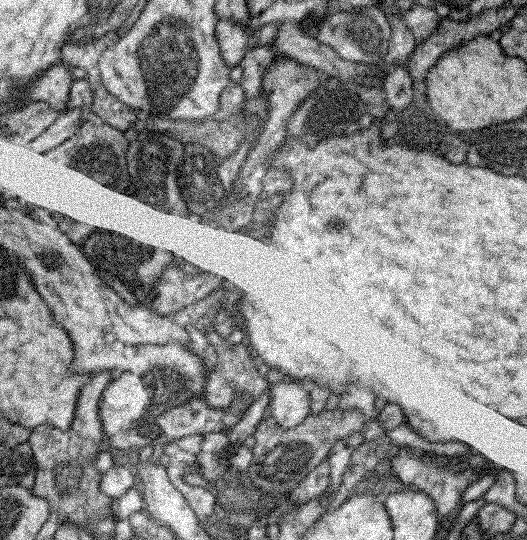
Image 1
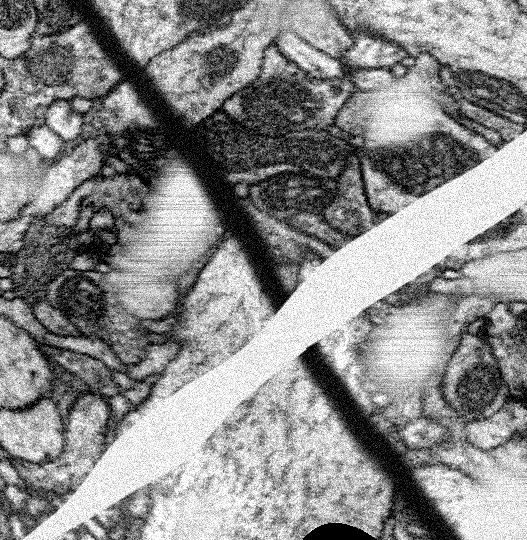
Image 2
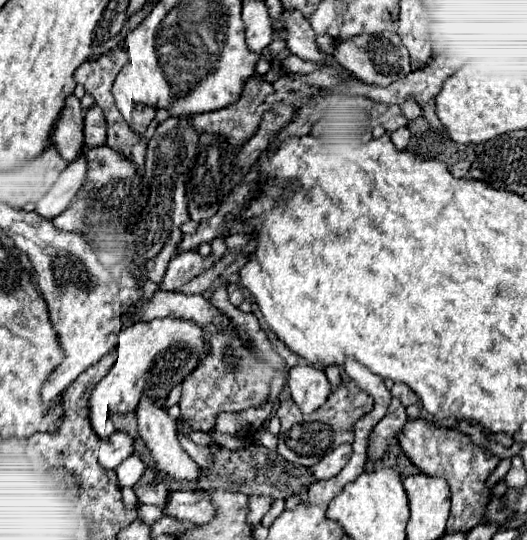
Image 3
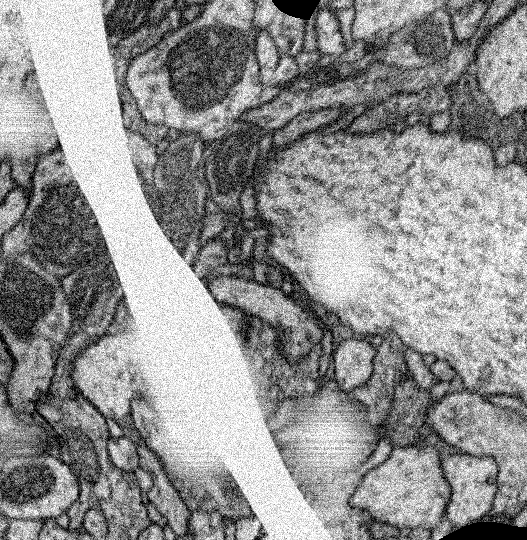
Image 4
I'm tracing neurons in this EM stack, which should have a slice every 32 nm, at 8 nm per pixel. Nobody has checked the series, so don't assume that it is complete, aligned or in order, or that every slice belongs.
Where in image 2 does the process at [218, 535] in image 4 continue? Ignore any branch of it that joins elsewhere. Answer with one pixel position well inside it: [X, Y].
[13, 197]

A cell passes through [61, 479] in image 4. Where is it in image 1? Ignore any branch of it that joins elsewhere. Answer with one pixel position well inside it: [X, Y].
[10, 518]

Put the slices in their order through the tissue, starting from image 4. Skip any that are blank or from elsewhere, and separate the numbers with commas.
4, 3, 2, 1

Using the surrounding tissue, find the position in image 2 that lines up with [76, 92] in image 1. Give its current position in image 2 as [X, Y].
[372, 73]

